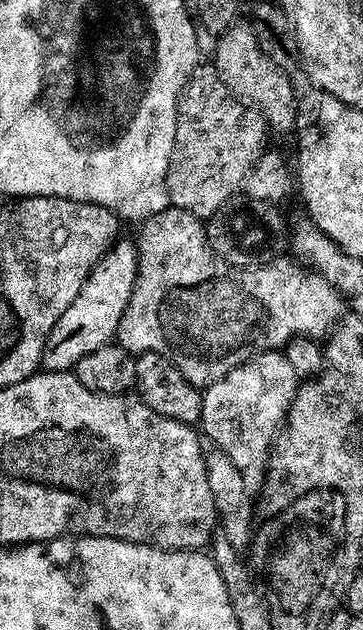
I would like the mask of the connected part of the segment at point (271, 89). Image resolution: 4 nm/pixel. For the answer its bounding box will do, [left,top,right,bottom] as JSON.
[214,21,298,135]

